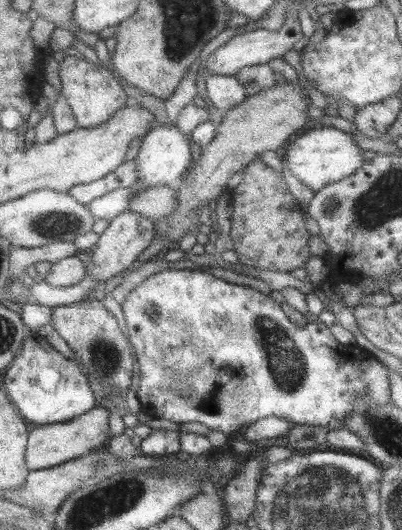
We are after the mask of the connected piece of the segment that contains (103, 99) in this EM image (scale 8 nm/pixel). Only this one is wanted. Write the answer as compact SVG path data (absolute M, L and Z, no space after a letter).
M65 57L60 63L62 78L62 95L75 117L77 127L92 128L104 124L113 117L117 109L124 108L129 102L125 89L117 82L117 75L106 68L88 63L79 57Z

